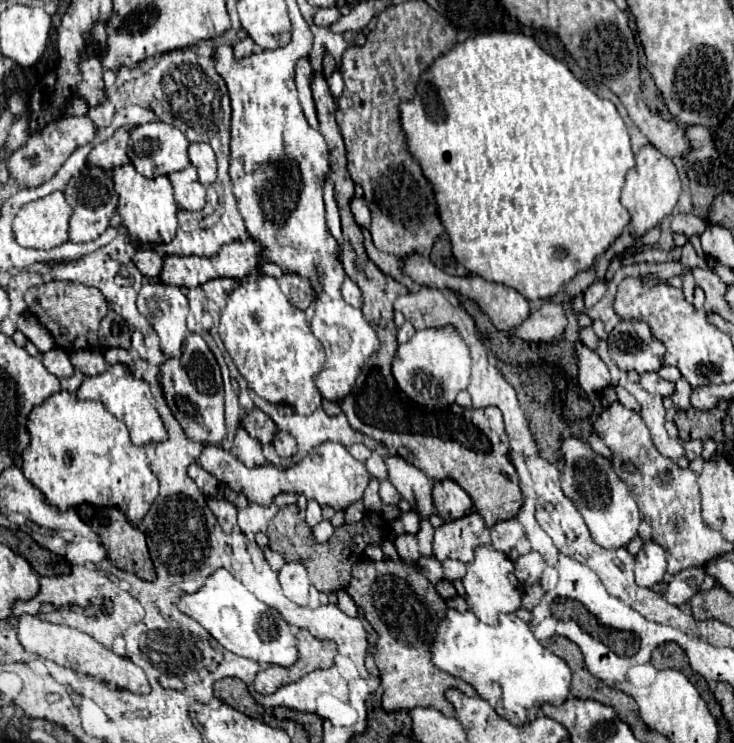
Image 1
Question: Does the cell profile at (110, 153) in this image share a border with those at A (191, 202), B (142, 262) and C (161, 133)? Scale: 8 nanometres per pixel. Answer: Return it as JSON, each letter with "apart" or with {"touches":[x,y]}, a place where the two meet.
{"A":"apart","B":"apart","C":{"touches":[127,147]}}

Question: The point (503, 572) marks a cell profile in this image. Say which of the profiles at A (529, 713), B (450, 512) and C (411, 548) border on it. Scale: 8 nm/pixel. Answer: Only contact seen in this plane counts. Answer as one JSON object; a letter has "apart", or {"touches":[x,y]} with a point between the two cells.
{"A":{"touches":[488,623]},"B":"apart","C":"apart"}

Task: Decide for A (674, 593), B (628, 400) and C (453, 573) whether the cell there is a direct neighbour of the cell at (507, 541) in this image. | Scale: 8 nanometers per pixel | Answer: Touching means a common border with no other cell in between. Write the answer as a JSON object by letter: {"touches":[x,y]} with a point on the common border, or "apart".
{"A":"apart","B":"apart","C":"apart"}

